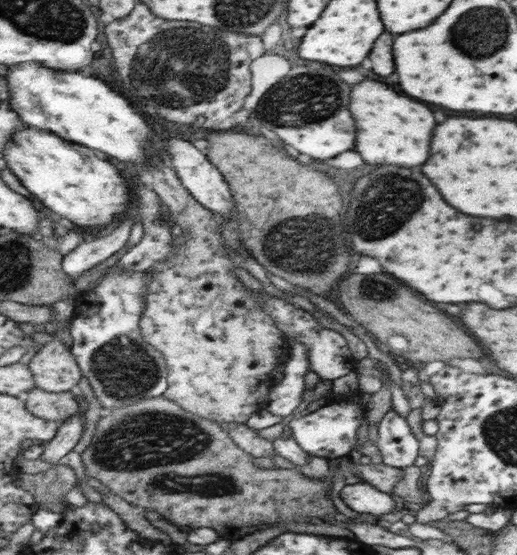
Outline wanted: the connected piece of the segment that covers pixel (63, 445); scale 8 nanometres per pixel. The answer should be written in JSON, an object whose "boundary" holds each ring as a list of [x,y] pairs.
{"boundary":[[[76,414],[70,420],[66,420],[58,432],[58,436],[46,444],[46,452],[42,456],[42,460],[58,464],[60,458],[64,458],[66,454],[70,454],[74,450],[74,446],[80,442],[84,432],[84,416]]]}

